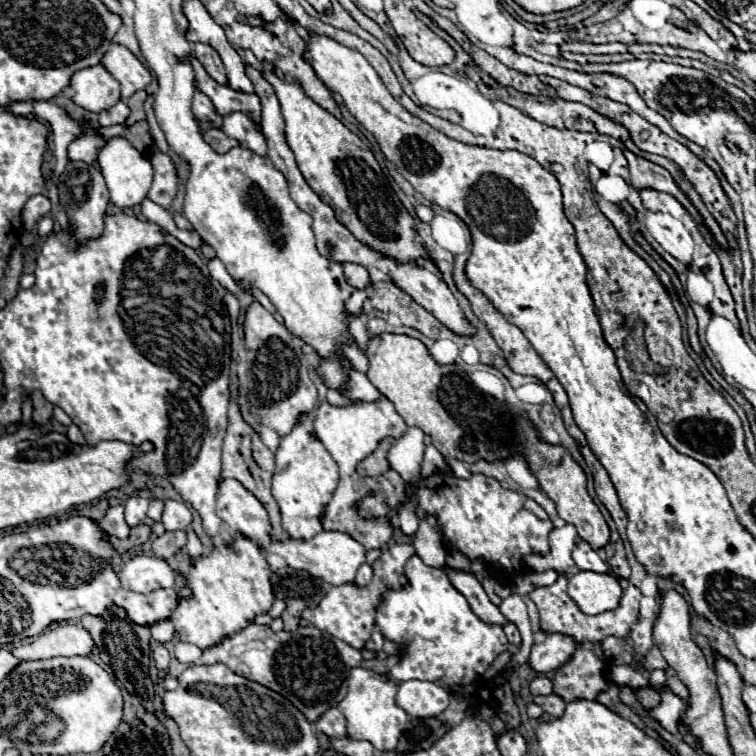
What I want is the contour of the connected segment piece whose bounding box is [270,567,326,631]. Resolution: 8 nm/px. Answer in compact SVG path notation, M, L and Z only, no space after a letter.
M284 567L272 573L270 581L276 599L282 599L286 603L286 609L282 613L284 631L294 631L298 627L302 611L306 607L316 607L326 593L324 581L292 567Z

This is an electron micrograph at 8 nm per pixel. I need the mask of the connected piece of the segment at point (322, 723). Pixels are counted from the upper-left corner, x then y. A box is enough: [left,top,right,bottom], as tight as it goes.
[314,707,346,737]

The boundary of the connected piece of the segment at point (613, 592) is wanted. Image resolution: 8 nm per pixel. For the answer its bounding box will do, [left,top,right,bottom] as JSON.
[566,571,622,615]

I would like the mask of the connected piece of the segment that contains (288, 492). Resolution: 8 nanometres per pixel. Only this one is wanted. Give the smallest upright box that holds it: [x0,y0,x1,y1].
[272,415,338,539]

